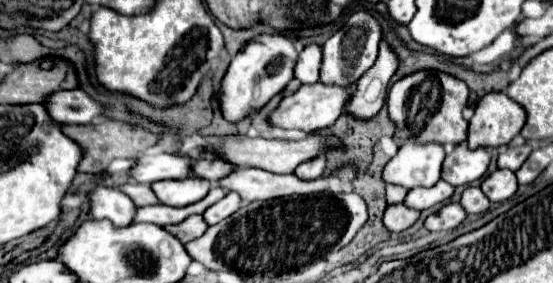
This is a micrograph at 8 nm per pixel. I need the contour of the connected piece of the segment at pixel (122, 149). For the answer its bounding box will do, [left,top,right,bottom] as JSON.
[62,120,156,174]

